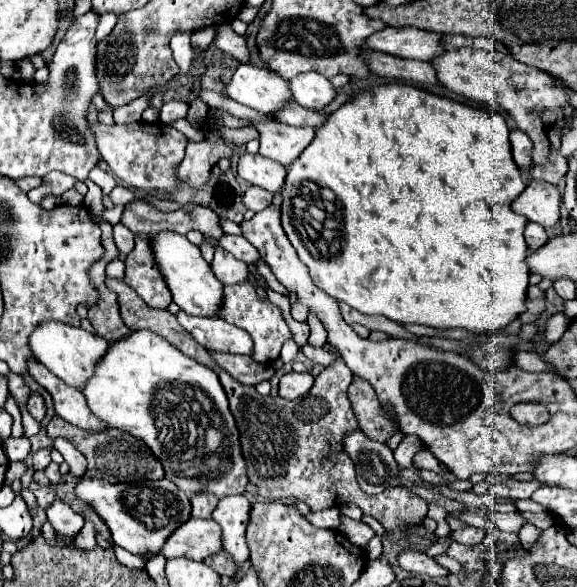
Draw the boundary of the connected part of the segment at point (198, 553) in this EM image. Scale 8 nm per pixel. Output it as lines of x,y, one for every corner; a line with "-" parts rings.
189,518
185,524
175,530
165,542
161,556
165,558
189,558
195,562
203,562
205,558
223,550
221,546
221,528
213,520
197,520

